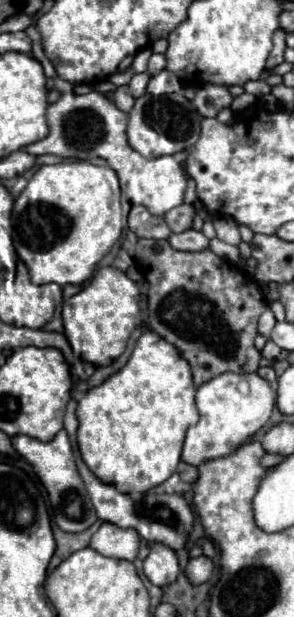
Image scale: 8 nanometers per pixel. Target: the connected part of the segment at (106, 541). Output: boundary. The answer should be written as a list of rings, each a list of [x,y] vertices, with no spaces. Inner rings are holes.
[[[111,522],[101,524],[101,528],[91,538],[91,548],[97,550],[103,556],[109,558],[123,558],[123,560],[135,560],[139,550],[139,534],[137,530],[123,530]]]

